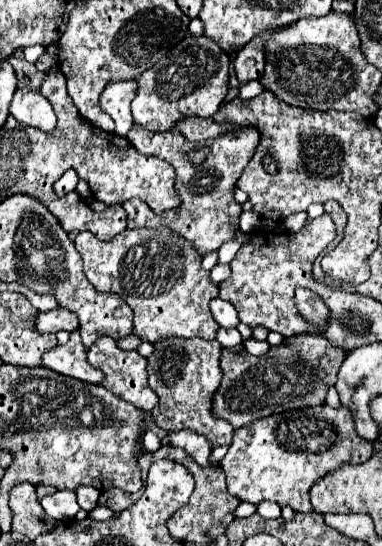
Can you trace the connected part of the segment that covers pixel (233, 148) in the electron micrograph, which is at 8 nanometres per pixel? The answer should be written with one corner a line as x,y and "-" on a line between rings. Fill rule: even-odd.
242,126
238,130
230,130
218,138
208,138
200,142
190,142
184,136
176,132
166,134
154,134
146,130
132,128
126,136
132,146
140,154
154,154
166,162
170,162
176,170
176,194
182,202
178,210
166,210
162,214
154,214
150,206
146,206
142,200
134,198
124,204
124,210
128,212
128,228
170,228
178,236
192,242
196,252
200,256
206,256
210,252
218,252
218,248
232,240
238,230
238,216
242,212
242,206
234,200
234,188
236,180
240,178
242,170
250,162
254,148
258,148
260,134
254,130
254,126
-
196,150
196,166
188,160
188,154

